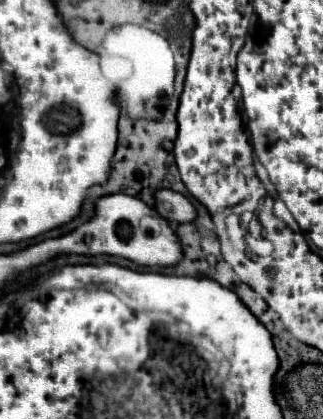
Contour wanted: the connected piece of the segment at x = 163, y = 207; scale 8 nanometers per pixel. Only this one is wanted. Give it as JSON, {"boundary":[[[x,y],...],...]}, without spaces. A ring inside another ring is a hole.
{"boundary":[[[157,191],[155,209],[171,223],[193,223],[197,219],[197,209],[193,203],[175,191]]]}

